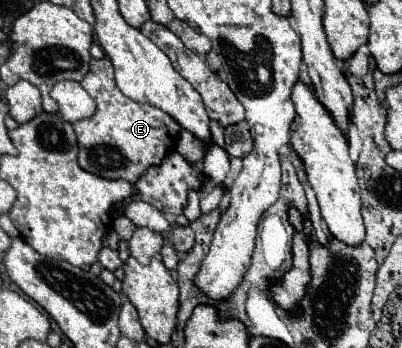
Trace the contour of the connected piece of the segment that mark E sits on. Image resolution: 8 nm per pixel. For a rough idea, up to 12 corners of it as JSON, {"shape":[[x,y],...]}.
{"shape":[[112,62],[80,84],[96,114],[74,124],[82,170],[134,184],[180,132],[124,96]]}

